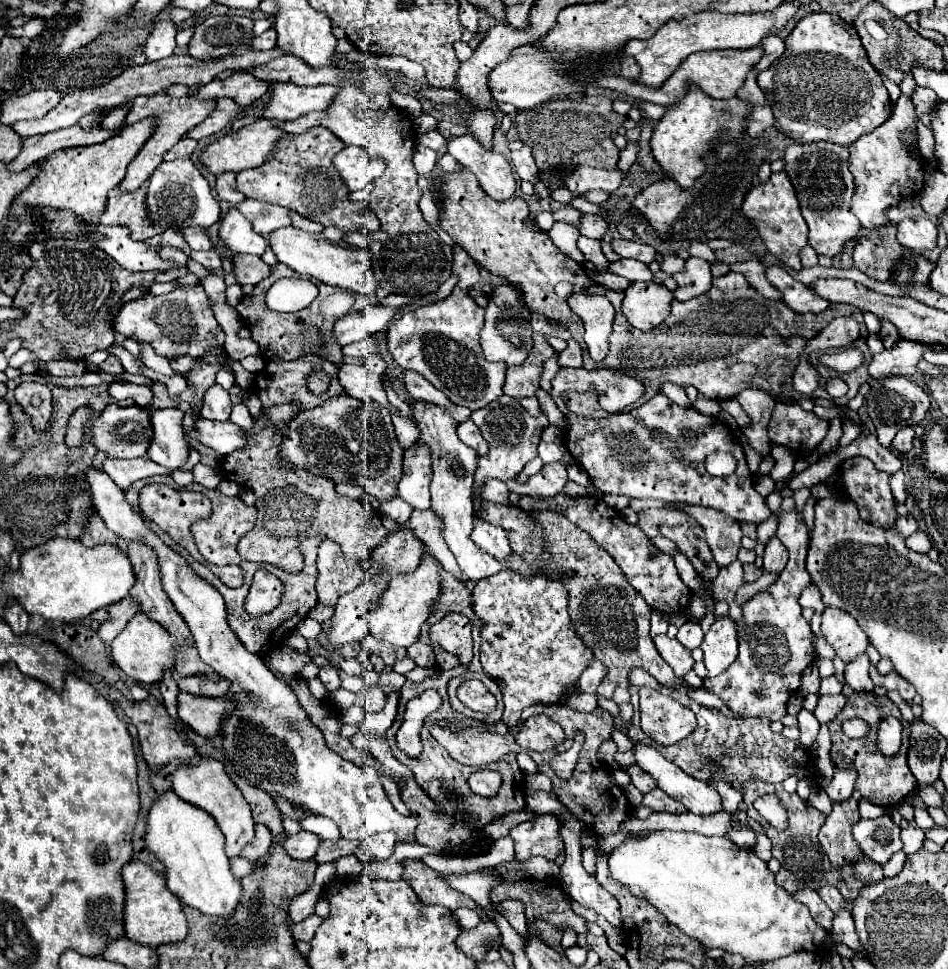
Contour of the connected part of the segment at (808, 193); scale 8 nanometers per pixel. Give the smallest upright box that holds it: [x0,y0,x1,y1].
[783,141,861,257]

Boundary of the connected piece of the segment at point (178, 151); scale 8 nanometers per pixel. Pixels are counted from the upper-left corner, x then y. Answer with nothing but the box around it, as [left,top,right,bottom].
[163,139,197,161]

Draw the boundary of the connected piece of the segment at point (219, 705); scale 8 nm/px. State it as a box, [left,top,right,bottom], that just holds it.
[177,691,225,739]

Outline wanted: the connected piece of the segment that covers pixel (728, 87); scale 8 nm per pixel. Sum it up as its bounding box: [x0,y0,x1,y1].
[601,47,761,105]

